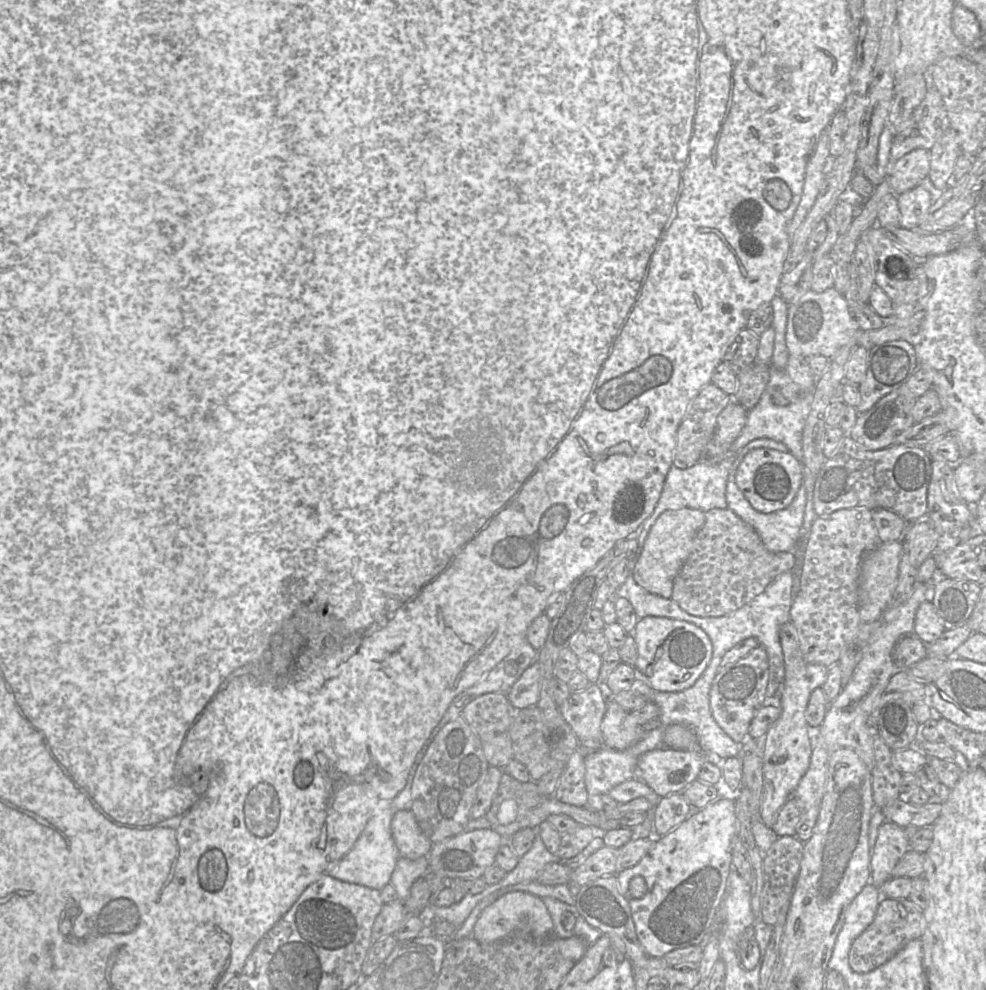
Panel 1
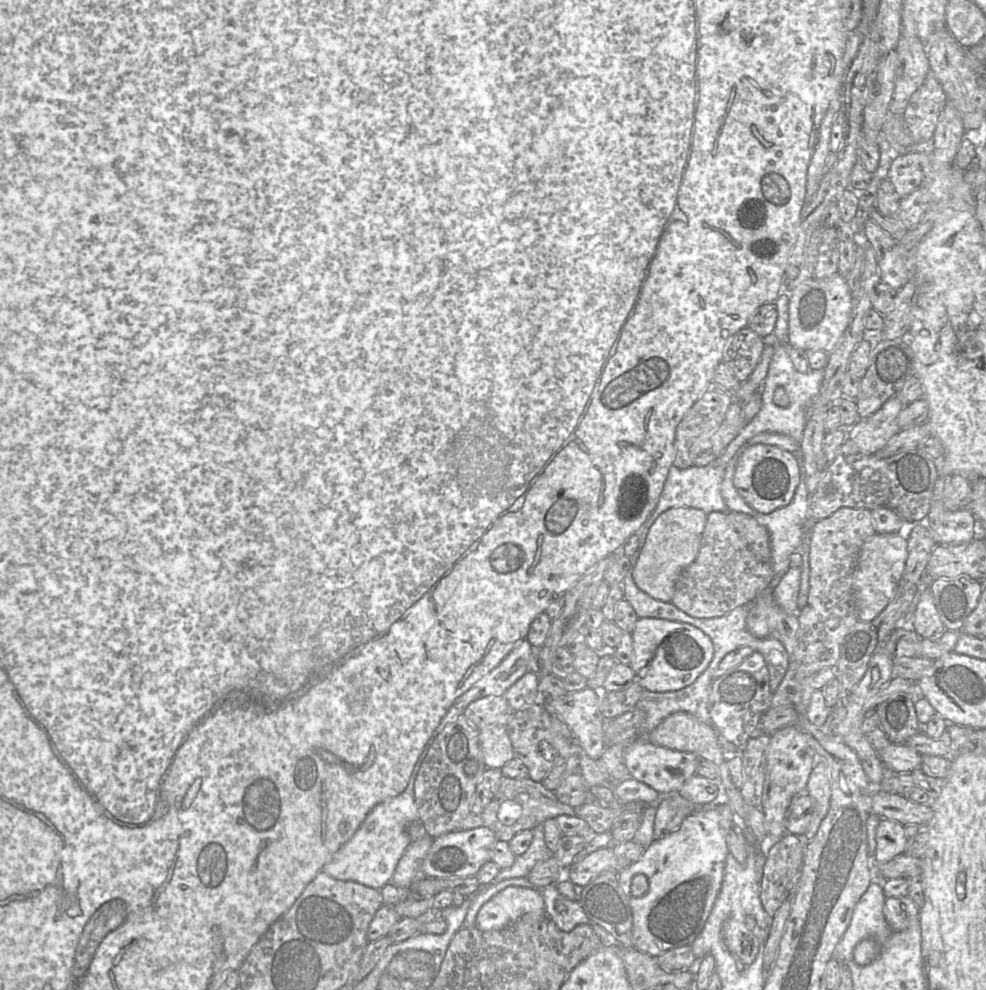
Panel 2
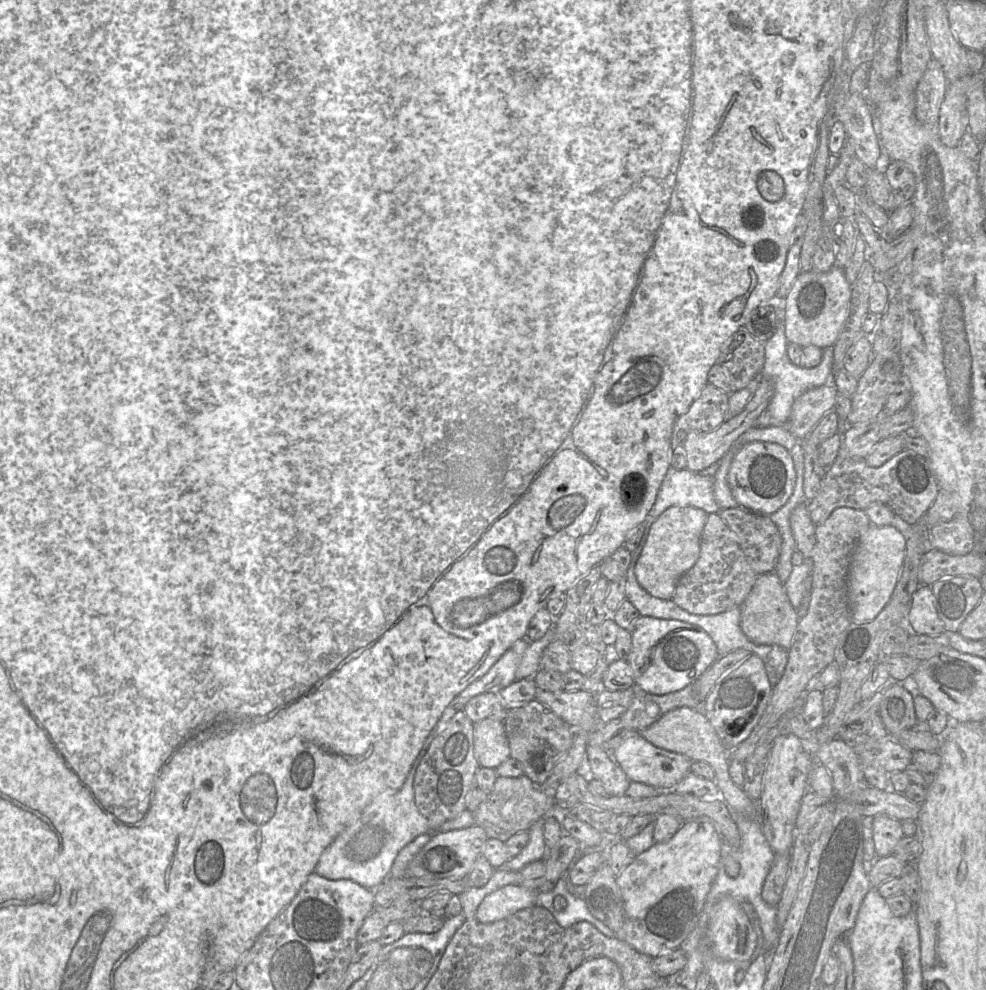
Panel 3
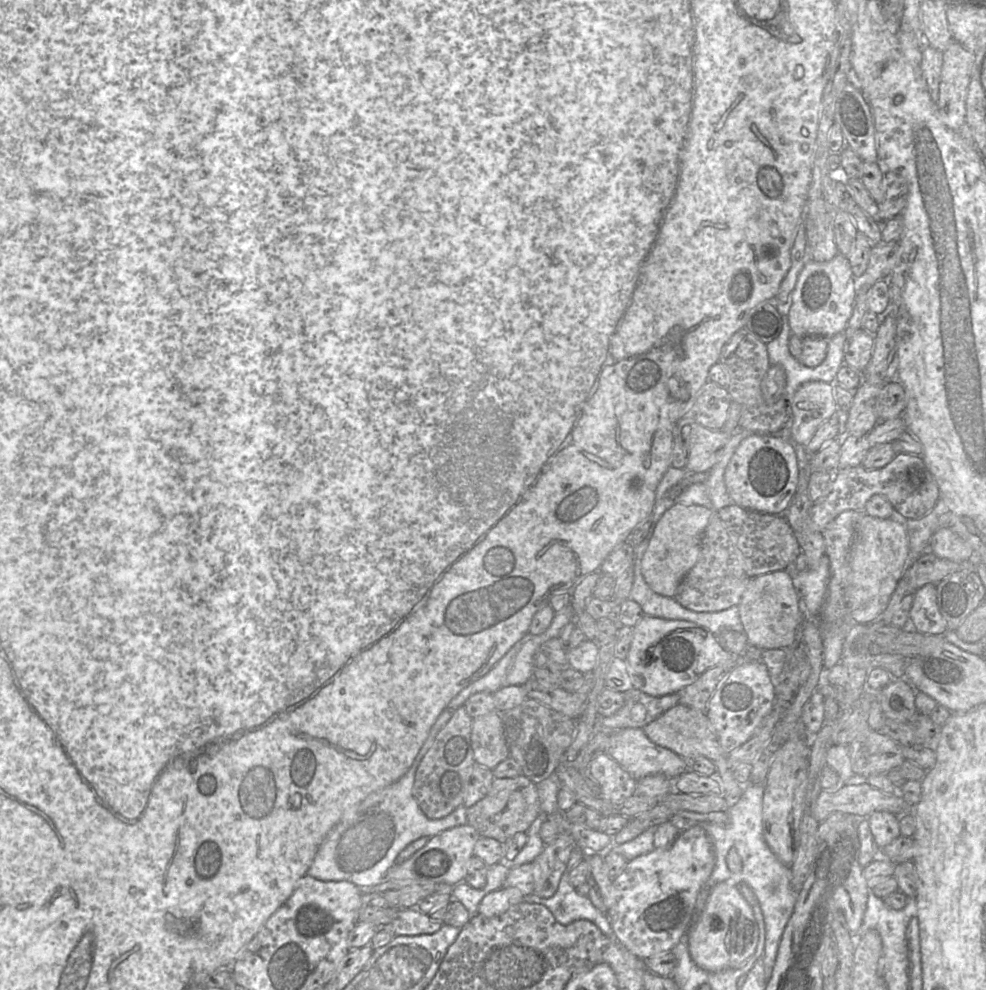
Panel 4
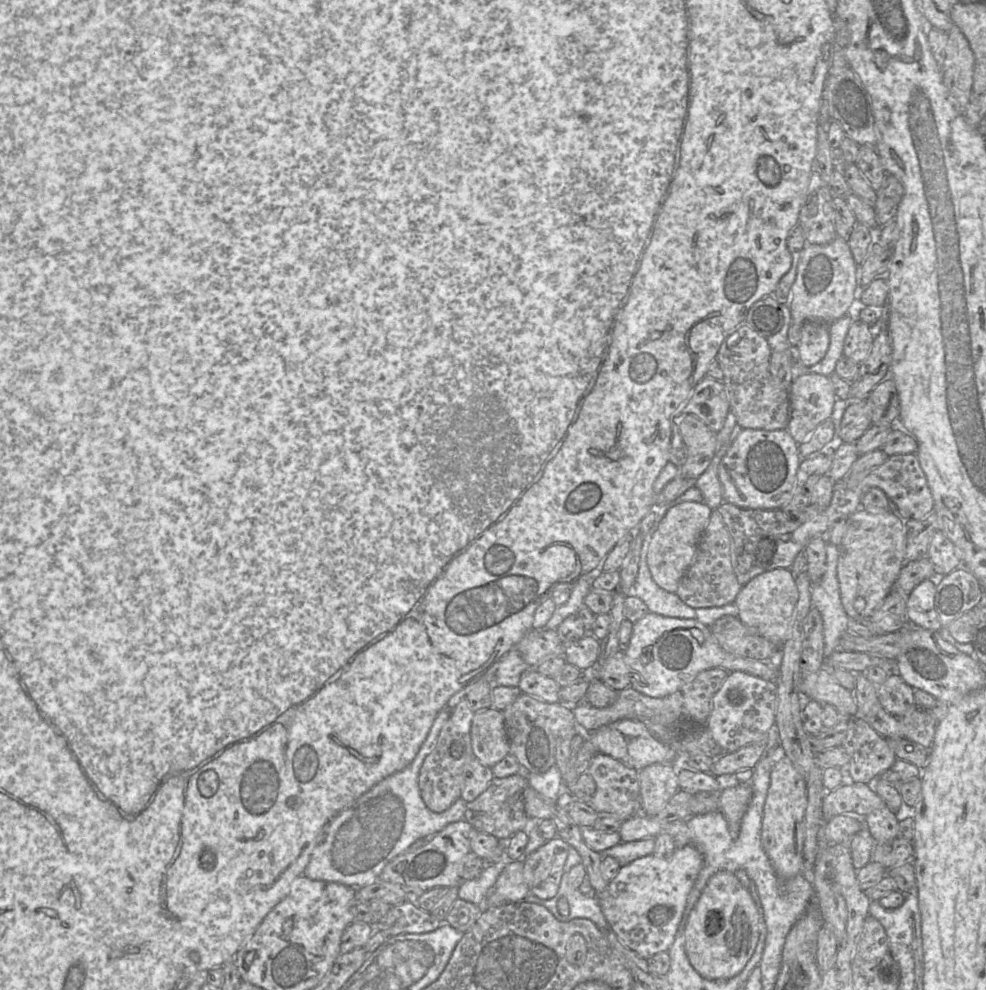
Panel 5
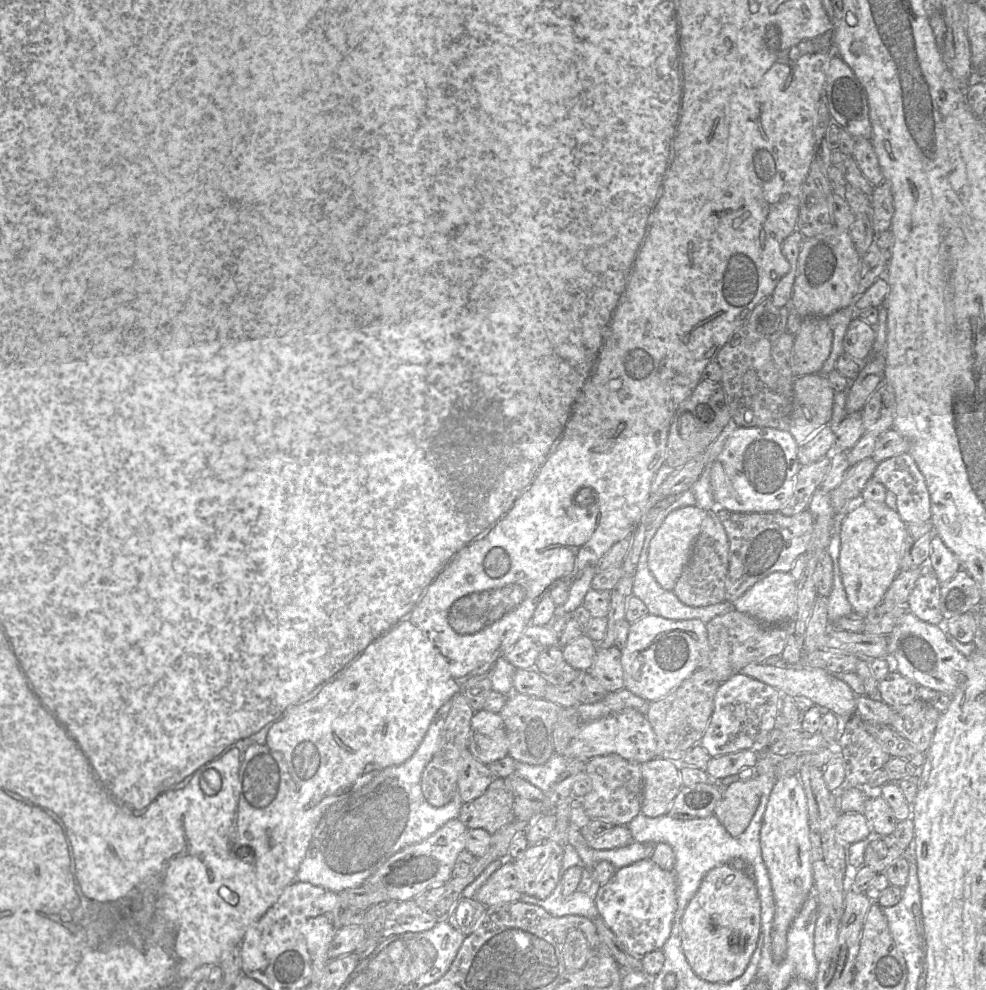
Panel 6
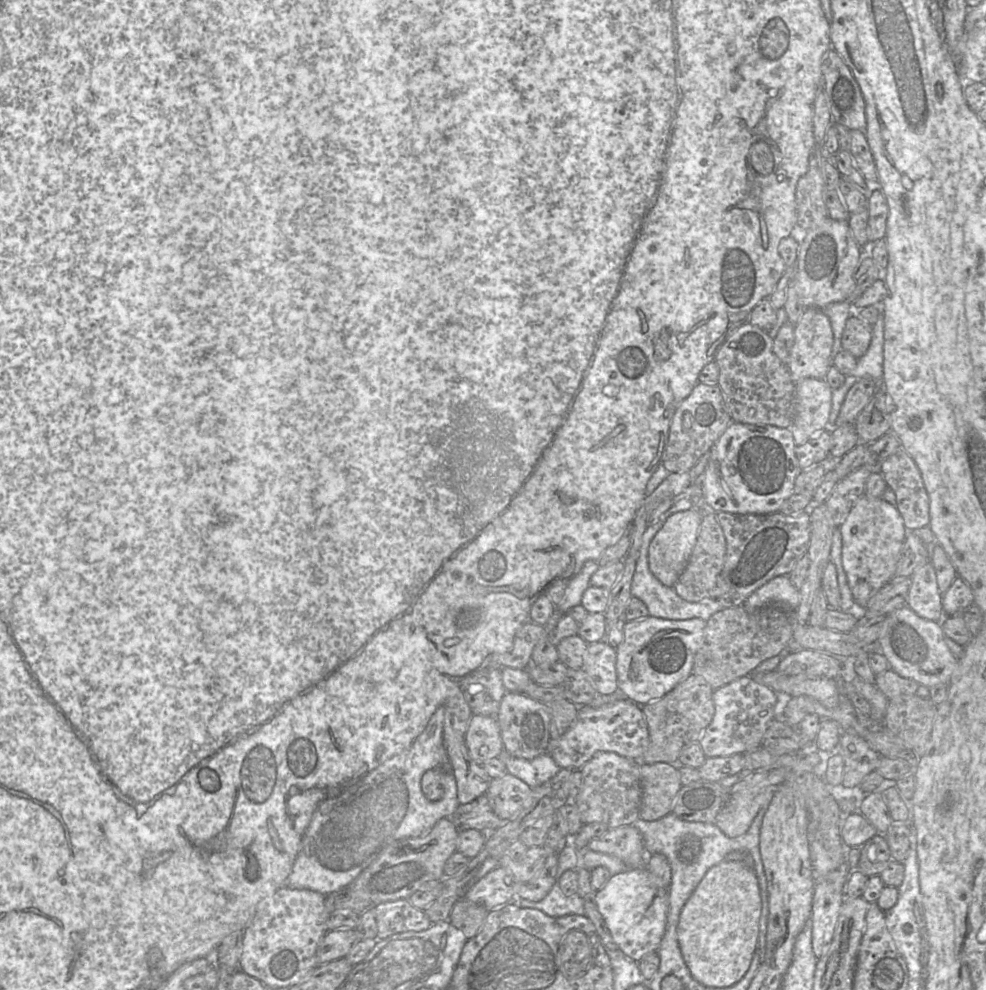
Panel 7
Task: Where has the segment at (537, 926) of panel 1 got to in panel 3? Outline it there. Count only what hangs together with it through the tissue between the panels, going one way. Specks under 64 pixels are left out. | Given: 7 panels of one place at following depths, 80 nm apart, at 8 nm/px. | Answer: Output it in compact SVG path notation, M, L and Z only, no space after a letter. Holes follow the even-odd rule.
M506 885L484 897L475 917L481 923L492 923L515 912L536 905L538 891L522 885Z

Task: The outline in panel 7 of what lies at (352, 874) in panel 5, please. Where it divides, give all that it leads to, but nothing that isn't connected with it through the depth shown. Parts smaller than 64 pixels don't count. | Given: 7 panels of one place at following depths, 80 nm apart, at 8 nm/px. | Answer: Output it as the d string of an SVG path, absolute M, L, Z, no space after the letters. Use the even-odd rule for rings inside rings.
M439 706L430 717L425 729L416 737L410 747L381 763L356 784L340 795L325 798L316 805L310 823L306 828L292 871L285 885L291 889L309 889L324 896L349 886L357 876L372 863L381 851L393 841L421 837L440 819L449 818L458 807L455 777L449 768L449 760L443 743L443 722L445 708ZM430 769L442 770L444 796L439 801L429 801L421 791L422 775Z

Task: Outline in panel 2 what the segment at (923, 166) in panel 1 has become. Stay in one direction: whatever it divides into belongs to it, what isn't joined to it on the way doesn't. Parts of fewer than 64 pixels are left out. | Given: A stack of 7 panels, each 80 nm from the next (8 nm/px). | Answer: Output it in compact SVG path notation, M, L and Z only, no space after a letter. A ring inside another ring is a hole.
M908 152L897 155L891 163L887 179L900 198L918 189L923 180L920 154Z

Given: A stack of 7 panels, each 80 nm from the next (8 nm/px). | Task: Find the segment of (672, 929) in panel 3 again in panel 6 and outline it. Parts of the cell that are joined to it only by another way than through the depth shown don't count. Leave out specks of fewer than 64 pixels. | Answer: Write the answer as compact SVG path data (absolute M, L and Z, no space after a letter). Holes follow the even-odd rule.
M643 859L629 866L616 869L605 884L587 894L592 894L599 917L604 920L626 950L630 954L642 958L654 950L662 950L669 938L676 912L676 890L677 881L673 870L663 870L651 859Z

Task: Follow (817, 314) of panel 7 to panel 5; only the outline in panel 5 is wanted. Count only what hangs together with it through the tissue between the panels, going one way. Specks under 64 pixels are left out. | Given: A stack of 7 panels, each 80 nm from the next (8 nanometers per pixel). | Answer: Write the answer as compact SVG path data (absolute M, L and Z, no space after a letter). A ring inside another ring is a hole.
M804 322L801 328L801 339L797 346L798 359L810 367L820 362L830 345L829 324L823 322Z

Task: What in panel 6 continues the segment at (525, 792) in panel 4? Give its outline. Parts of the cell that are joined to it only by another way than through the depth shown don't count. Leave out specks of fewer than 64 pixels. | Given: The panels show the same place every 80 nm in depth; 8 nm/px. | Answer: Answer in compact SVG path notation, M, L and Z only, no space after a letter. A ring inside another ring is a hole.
M494 778L478 798L463 803L457 817L468 829L483 829L490 835L515 820L513 796L504 779Z

